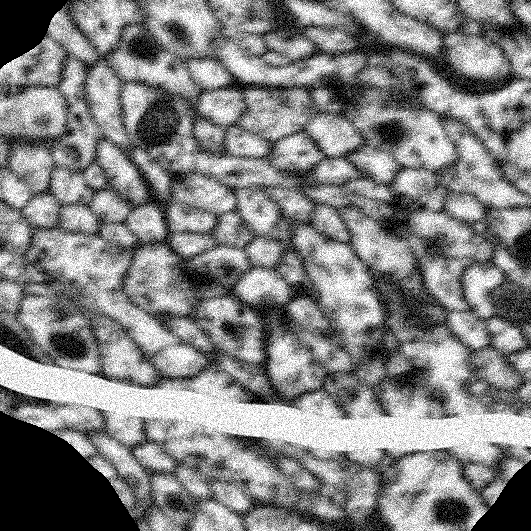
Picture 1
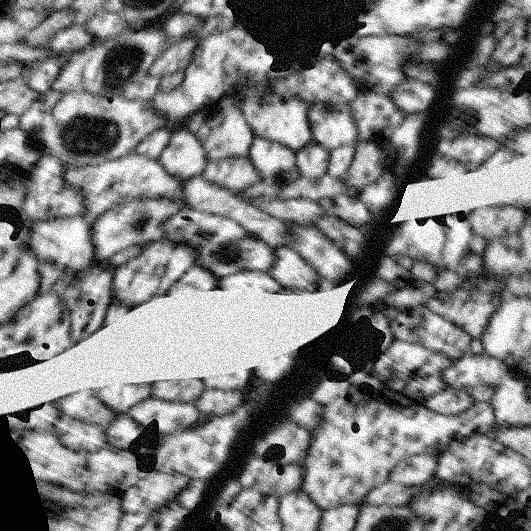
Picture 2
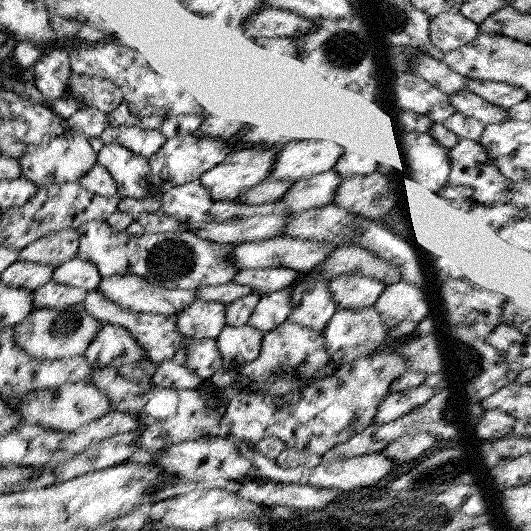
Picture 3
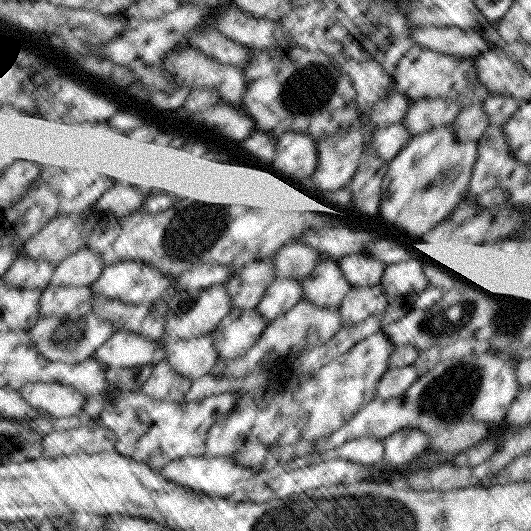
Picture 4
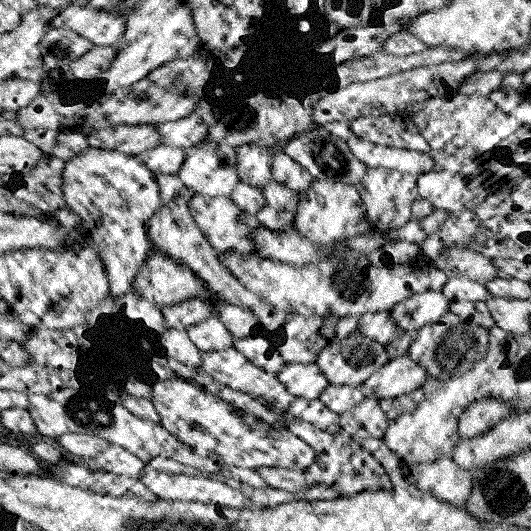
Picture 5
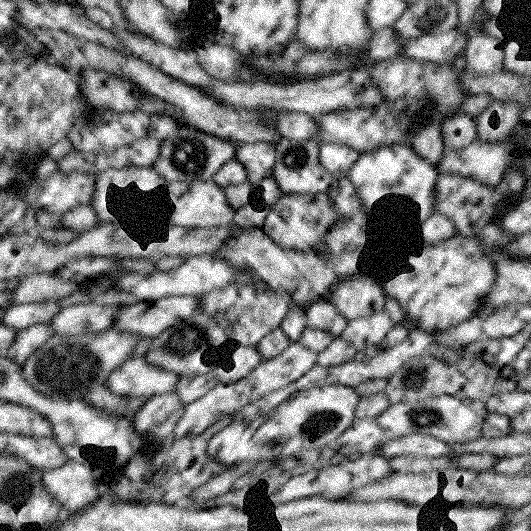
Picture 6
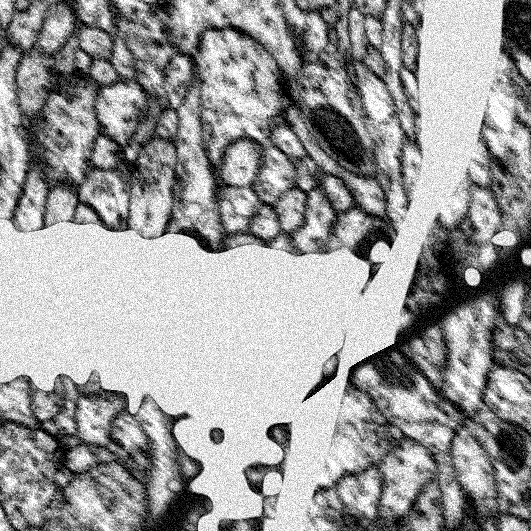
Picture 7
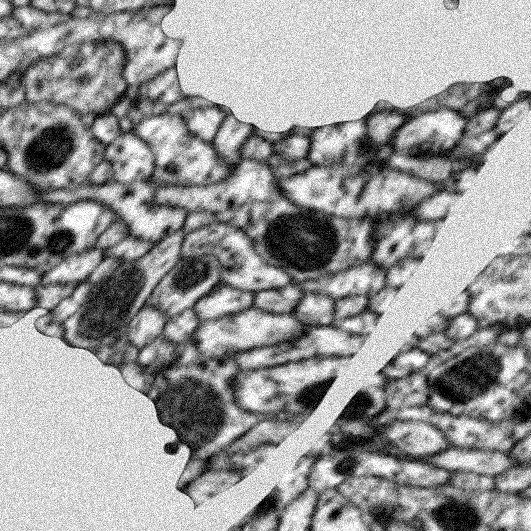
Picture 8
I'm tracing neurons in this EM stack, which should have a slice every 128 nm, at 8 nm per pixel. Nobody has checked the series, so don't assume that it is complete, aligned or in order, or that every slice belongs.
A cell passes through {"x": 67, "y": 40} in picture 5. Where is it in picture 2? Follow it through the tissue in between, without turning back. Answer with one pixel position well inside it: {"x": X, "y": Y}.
{"x": 152, "y": 493}

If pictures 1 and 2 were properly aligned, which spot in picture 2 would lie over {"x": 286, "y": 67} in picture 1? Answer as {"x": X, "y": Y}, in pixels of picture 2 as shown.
{"x": 191, "y": 74}

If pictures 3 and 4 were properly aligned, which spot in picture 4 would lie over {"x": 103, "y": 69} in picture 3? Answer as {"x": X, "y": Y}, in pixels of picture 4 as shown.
{"x": 107, "y": 53}

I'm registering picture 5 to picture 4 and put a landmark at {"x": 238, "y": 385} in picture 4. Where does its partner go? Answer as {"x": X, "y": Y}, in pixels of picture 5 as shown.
{"x": 292, "y": 419}

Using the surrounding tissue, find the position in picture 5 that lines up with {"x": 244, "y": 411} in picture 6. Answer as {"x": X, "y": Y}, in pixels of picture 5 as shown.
{"x": 284, "y": 420}

